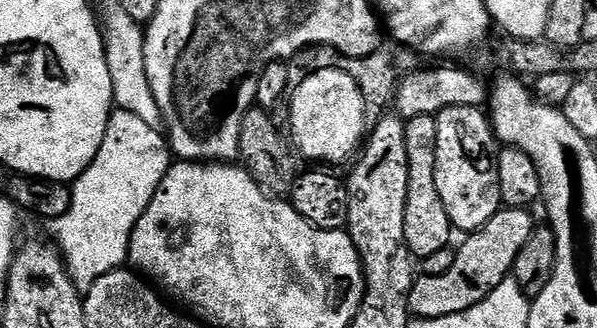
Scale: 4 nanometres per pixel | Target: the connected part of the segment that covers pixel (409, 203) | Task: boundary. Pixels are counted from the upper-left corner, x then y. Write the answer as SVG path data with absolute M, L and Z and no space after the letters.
M414 116L405 121L406 128L406 156L410 168L410 184L408 185L408 199L406 200L406 244L413 259L422 260L434 252L449 249L448 242L454 235L454 227L450 216L446 216L446 207L442 204L442 196L438 196L438 184L434 184L434 160L438 148L438 124L433 116Z

